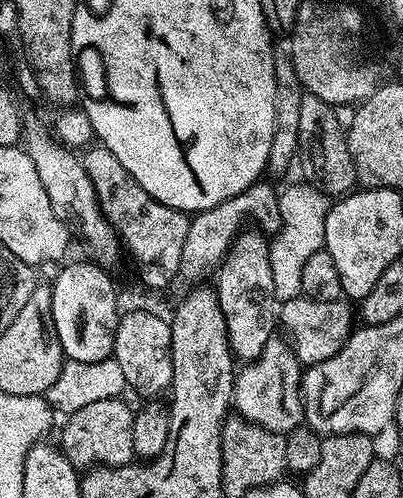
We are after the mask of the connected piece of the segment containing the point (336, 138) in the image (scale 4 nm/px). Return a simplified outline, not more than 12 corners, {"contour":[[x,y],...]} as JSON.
{"contour":[[306,93],[297,140],[304,180],[330,199],[359,185],[336,108]]}

